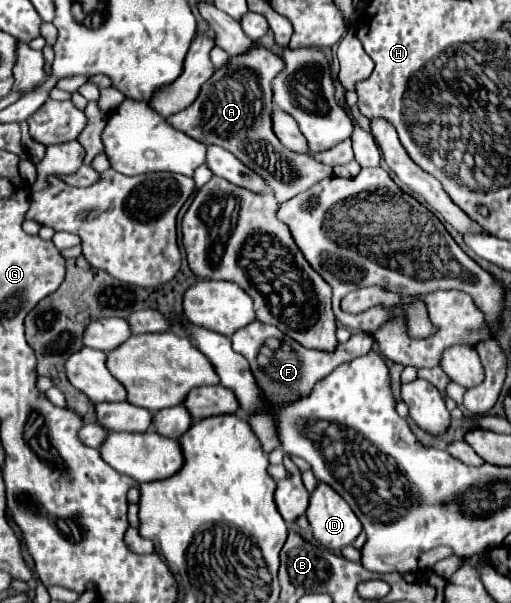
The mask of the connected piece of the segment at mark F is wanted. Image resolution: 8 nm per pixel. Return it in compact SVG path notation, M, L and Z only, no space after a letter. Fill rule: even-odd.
M255 321L241 331L237 331L233 337L233 351L243 355L249 361L249 367L257 379L257 387L265 391L265 399L271 403L293 403L293 399L301 399L301 395L309 395L309 391L325 379L335 367L341 363L347 363L355 357L367 355L371 349L371 337L367 333L355 333L347 343L339 343L333 351L317 351L301 347L295 339L289 339L289 335L281 333L273 325L265 325L261 321Z

